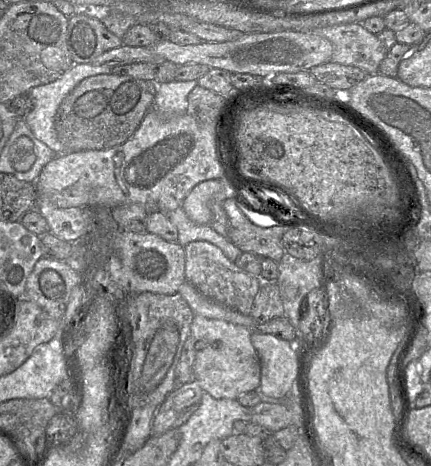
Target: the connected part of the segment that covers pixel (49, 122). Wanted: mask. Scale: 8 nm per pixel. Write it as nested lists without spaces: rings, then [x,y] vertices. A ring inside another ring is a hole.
[[[74,64],[55,81],[34,87],[27,92],[27,95],[32,101],[32,109],[25,116],[25,123],[38,140],[46,144],[53,152],[55,152],[55,156],[57,156],[56,154],[63,154],[67,152],[62,143],[59,141],[55,129],[55,116],[57,114],[59,106],[67,97],[67,95],[82,80],[91,76],[104,74],[112,74],[112,68],[108,65]]]

